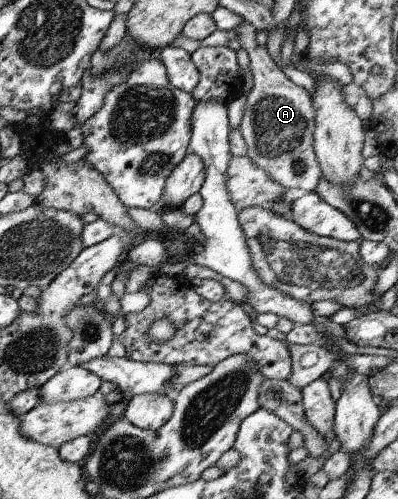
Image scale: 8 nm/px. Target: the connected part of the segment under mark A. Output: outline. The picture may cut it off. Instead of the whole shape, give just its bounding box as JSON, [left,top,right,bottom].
[233,21,321,192]

